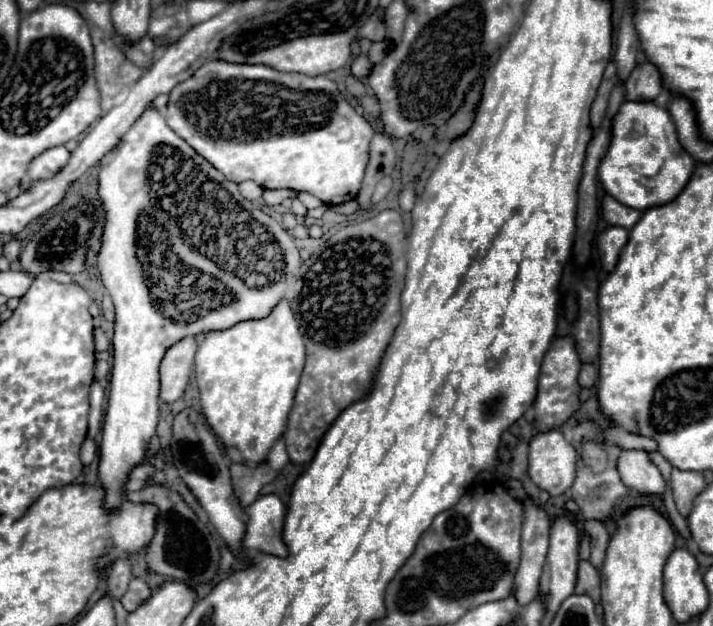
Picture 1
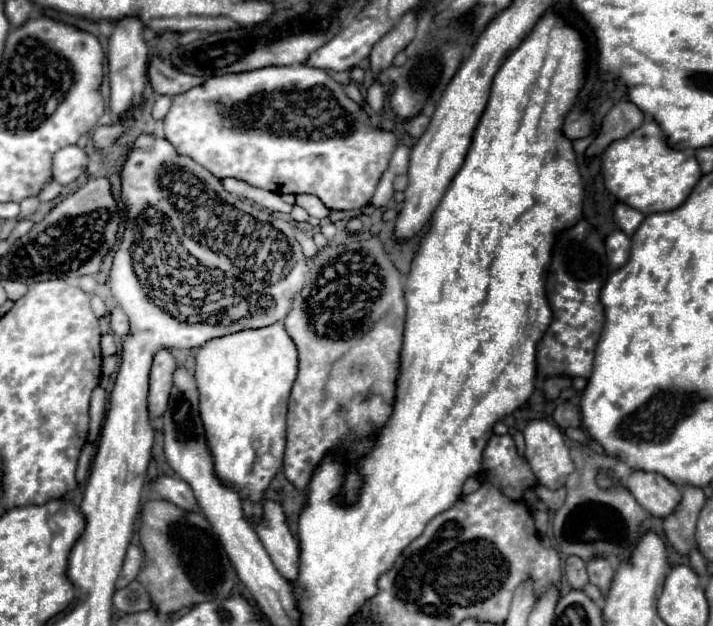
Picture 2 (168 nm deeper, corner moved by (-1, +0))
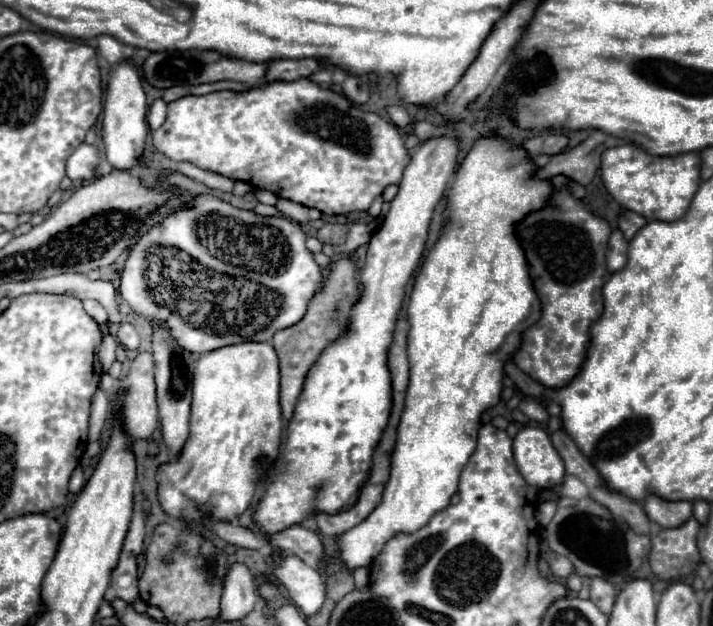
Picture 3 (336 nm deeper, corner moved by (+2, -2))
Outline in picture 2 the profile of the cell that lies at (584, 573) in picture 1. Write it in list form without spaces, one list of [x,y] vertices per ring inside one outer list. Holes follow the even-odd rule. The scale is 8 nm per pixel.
[[[570,555],[566,559],[566,579],[574,589],[580,589],[582,585],[588,583],[588,575],[586,575],[586,563],[580,557]]]

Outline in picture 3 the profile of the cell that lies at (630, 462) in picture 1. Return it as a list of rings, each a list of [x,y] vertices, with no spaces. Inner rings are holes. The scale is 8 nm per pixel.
[[[649,493],[645,497],[643,509],[645,509],[647,517],[651,521],[659,523],[661,527],[679,527],[693,513],[691,501],[667,501],[655,493]]]

